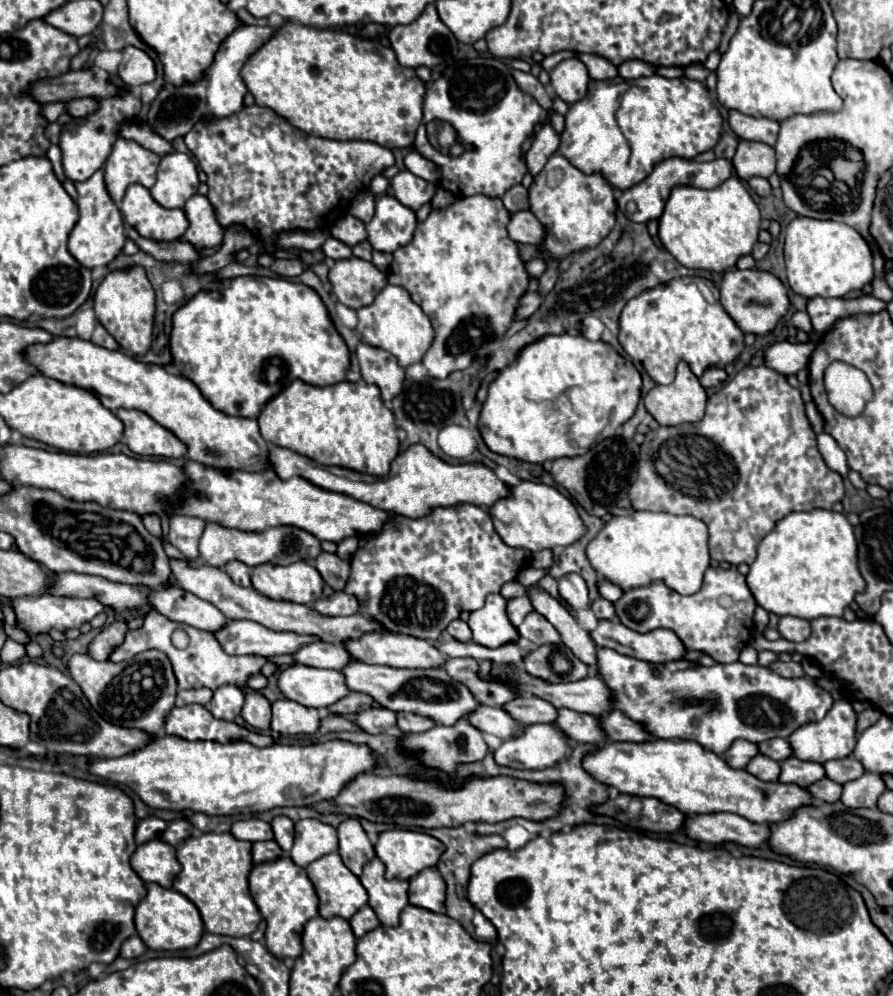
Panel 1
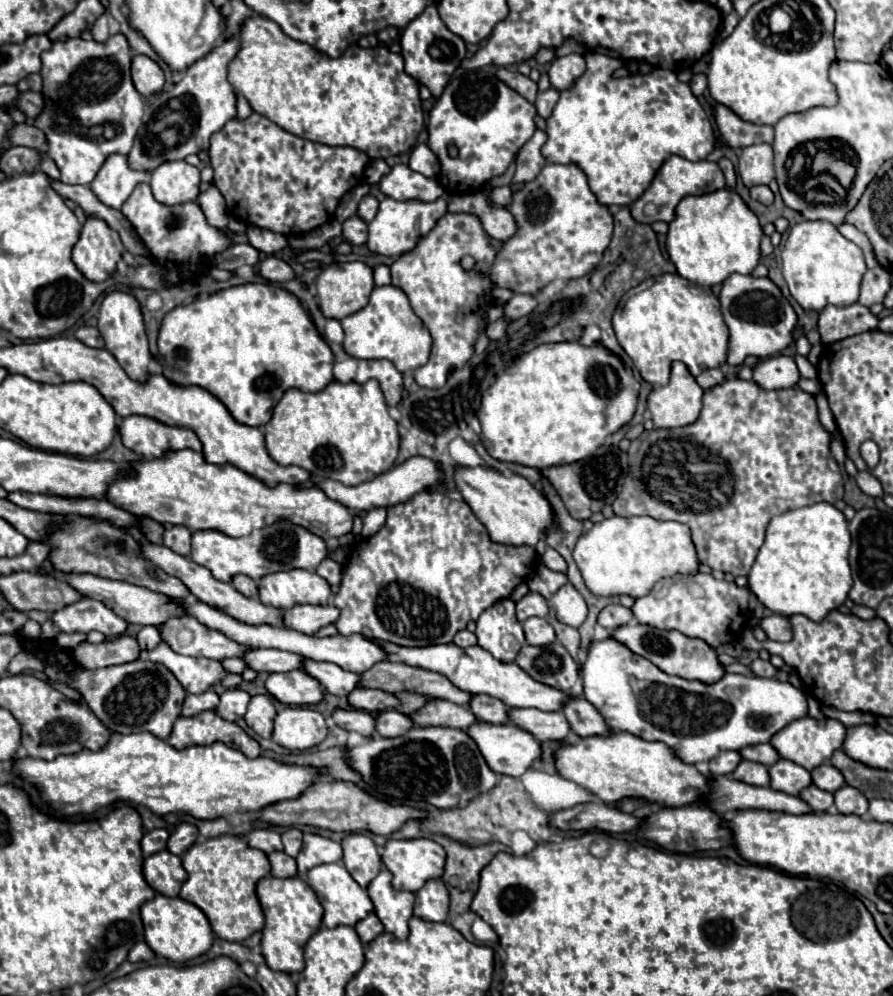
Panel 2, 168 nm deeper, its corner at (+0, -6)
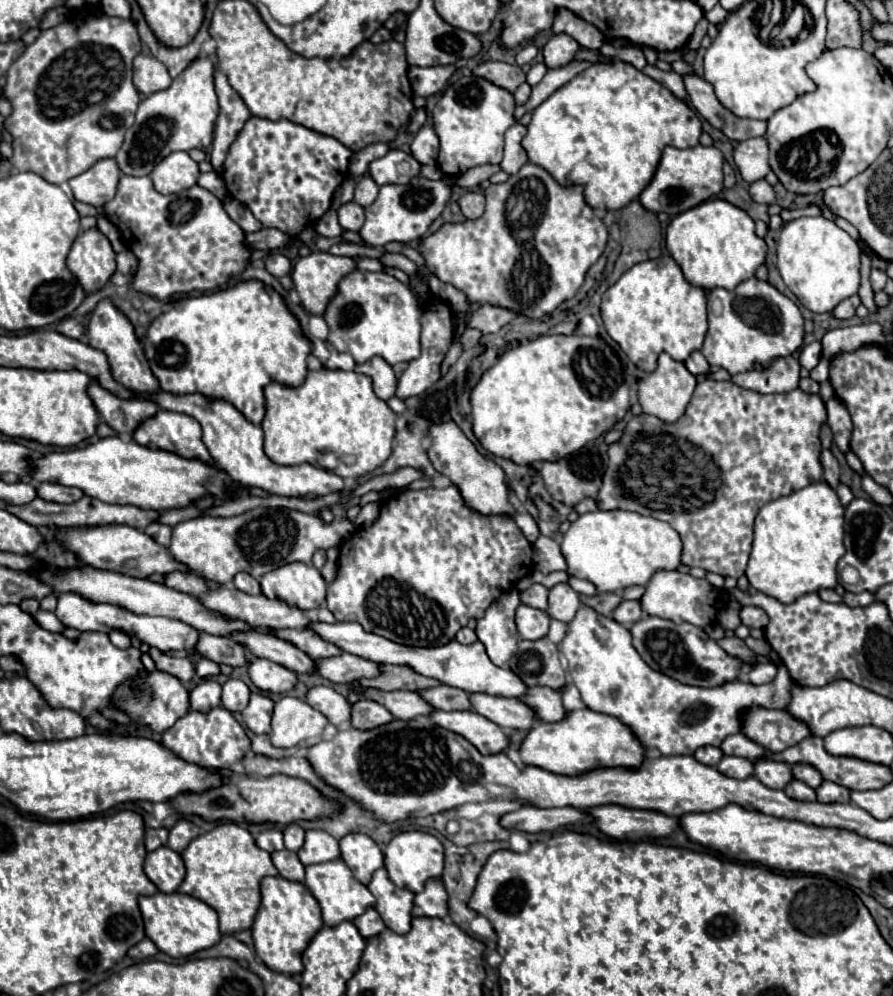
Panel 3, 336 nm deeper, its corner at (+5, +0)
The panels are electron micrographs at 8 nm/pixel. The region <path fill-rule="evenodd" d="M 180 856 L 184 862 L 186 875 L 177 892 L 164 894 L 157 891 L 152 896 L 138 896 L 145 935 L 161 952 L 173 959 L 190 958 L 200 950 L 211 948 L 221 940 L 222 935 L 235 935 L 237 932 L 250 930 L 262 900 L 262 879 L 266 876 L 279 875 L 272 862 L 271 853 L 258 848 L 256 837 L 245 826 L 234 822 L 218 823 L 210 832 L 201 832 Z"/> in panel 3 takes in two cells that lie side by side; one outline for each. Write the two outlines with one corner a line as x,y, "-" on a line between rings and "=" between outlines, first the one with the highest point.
234,822
218,823
210,832
201,832
180,856
186,875
179,893
199,898
214,908
222,935
250,930
262,900
262,879
279,875
271,853
257,847
256,837
245,826
=
157,891
152,896
139,895
138,903
145,935
161,952
173,959
190,958
192,954
211,948
221,940
222,933
219,929
217,912
199,898
179,893
179,891
172,894

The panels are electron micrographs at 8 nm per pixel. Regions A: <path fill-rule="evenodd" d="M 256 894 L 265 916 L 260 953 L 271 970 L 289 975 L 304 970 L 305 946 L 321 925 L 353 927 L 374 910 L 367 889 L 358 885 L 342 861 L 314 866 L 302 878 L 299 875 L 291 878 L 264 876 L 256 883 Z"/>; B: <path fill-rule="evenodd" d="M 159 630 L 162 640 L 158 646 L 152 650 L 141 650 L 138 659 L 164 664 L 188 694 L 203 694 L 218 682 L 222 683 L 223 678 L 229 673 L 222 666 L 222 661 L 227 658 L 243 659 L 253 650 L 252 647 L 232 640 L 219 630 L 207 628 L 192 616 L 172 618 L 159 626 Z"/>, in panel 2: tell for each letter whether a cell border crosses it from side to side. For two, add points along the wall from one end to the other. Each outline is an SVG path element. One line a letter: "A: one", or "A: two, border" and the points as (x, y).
A: two, border (301, 878), (309, 885), (319, 901), (323, 910), (323, 924)
B: two, border (162, 639), (179, 653), (221, 661)

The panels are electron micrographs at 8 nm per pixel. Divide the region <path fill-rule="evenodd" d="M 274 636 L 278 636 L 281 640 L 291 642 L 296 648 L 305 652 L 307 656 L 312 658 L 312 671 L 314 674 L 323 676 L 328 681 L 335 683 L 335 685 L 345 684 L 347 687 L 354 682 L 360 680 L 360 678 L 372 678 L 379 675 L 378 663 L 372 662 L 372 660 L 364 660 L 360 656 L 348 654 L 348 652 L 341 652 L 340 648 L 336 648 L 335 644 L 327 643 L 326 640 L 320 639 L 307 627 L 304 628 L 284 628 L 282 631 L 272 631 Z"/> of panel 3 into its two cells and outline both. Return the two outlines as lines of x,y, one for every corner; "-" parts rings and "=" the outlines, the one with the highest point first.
307,627
298,629
284,628
282,631
272,631
272,633
281,640
291,642
312,659
339,656
341,652
340,648
336,648
335,644
330,644
326,640
320,639
320,636
315,635
=
340,652
339,656
312,659
312,671
335,685
341,682
345,684
344,687
359,681
360,678
372,678
380,674
378,663
348,652

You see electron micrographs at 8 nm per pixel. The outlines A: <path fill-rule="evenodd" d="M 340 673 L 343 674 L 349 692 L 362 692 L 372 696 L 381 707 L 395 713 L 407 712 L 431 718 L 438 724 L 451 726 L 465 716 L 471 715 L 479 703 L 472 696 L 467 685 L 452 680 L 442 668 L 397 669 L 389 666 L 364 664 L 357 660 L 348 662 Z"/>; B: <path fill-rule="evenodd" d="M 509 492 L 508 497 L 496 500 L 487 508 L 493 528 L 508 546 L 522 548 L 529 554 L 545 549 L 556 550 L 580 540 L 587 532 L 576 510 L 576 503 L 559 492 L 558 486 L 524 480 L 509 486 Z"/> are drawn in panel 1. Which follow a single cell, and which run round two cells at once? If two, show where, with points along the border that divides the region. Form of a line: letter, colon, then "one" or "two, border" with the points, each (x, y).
A: one
B: one

